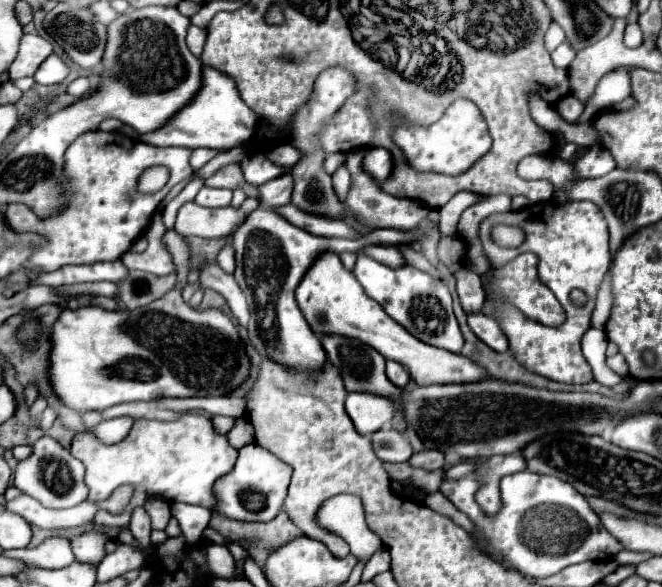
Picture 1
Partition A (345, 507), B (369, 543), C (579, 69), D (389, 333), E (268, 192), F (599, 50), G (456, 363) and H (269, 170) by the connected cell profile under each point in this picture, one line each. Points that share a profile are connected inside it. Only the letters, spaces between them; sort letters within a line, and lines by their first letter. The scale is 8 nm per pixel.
A B
C F
D G
E
H

